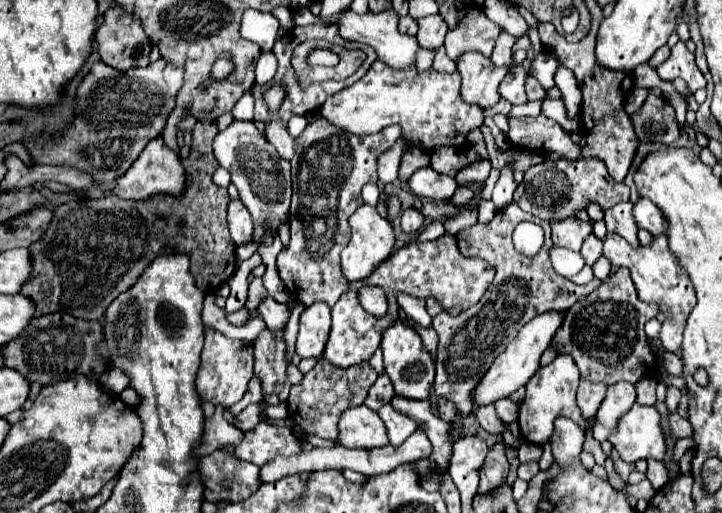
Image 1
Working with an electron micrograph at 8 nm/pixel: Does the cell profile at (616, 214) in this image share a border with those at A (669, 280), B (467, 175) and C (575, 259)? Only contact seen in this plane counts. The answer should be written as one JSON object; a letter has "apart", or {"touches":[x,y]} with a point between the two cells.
{"A":{"touches":[624,238]},"B":"apart","C":"apart"}

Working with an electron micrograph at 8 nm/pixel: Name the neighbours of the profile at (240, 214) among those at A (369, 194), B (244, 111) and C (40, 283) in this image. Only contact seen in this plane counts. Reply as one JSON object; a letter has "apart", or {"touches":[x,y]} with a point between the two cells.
{"A":"apart","B":"apart","C":{"touches":[228,225]}}

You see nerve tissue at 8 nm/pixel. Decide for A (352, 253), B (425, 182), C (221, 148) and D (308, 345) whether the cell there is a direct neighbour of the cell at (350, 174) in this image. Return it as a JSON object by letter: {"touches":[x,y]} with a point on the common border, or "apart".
{"A":{"touches":[346,245]},"B":"apart","C":{"touches":[290,170]},"D":{"touches":[322,302]}}

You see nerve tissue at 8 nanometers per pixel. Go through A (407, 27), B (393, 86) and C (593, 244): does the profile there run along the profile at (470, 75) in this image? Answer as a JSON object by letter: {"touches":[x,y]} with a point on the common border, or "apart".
{"A":"apart","B":{"touches":[462,97]},"C":"apart"}

